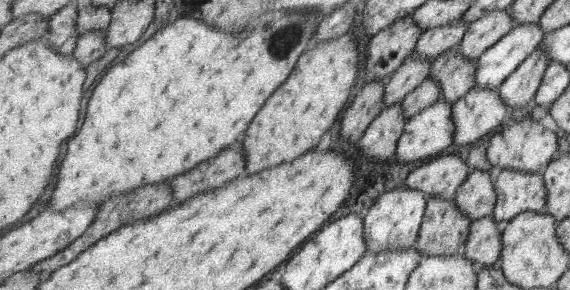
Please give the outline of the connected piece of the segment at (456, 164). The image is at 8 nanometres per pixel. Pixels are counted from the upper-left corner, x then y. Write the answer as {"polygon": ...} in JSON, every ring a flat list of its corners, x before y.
{"polygon":[[444,153,437,156,436,159,431,159,424,163,424,165,416,168,407,177,405,185,408,188,412,188,412,190,420,190,428,194,429,199,441,198,442,200,455,200,458,189,466,182,470,174,468,165,459,156]]}

